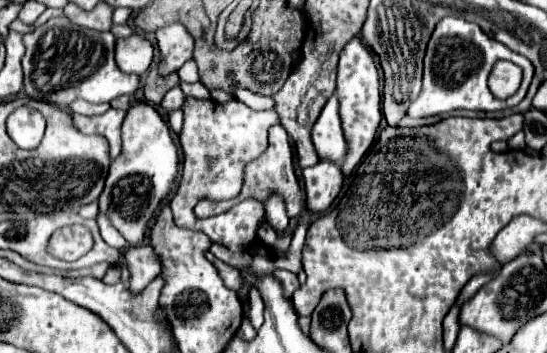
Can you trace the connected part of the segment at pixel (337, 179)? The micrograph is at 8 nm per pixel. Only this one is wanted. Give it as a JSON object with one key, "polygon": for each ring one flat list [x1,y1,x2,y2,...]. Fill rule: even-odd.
{"polygon":[[320,159,316,165,306,167,302,171,302,177,306,191,306,207,312,213,326,211,340,193,344,183,342,167,326,159]]}

